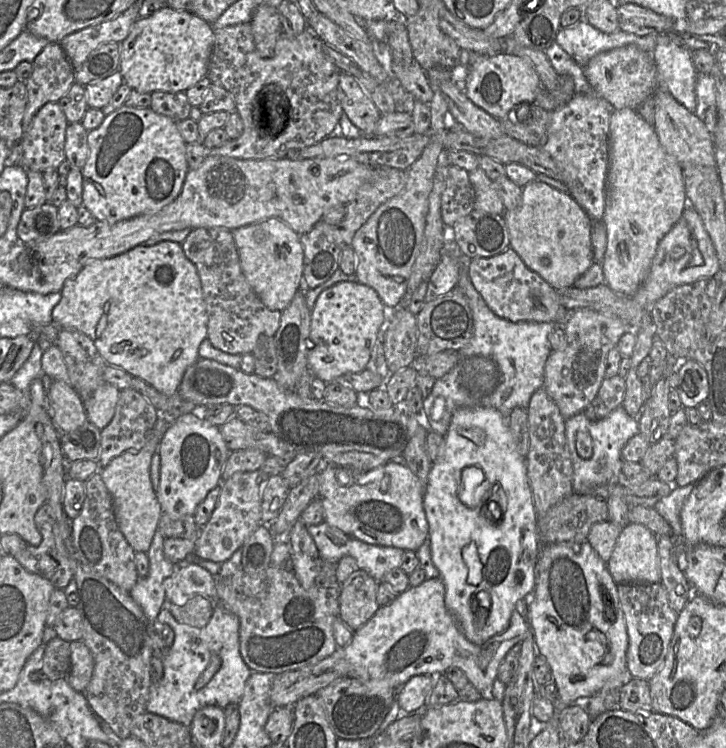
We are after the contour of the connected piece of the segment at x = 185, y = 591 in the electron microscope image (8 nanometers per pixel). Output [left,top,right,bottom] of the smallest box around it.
[166,562,215,604]

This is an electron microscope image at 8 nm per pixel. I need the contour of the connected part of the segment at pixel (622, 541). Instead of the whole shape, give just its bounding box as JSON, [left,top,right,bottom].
[607,523,661,584]

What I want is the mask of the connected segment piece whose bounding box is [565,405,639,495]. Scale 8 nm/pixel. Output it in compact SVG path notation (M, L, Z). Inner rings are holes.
M622 405L618 406L605 418L592 421L584 412L579 412L565 421L565 435L573 467L573 491L579 495L592 495L594 489L616 481L622 465L621 451L626 443L639 433L638 418L631 417ZM578 431L589 433L592 439L593 454L589 459L582 459L576 451L576 434Z

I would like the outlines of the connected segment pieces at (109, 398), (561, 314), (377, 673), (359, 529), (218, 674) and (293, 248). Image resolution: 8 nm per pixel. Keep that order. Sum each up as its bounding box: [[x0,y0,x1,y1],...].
[[83,384,120,431],[468,247,567,323],[338,577,531,693],[318,460,429,551],[146,601,252,727],[232,217,303,312]]

